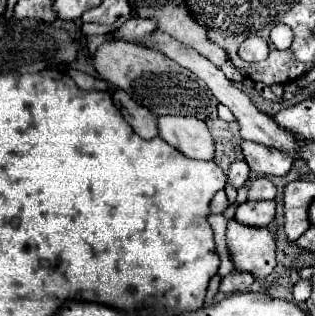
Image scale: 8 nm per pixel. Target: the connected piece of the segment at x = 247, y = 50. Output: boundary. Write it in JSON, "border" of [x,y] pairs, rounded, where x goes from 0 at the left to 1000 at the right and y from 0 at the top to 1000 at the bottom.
{"border":[[[784,117],[759,149],[759,174],[778,193],[835,193],[854,174],[854,136],[829,117]]]}

